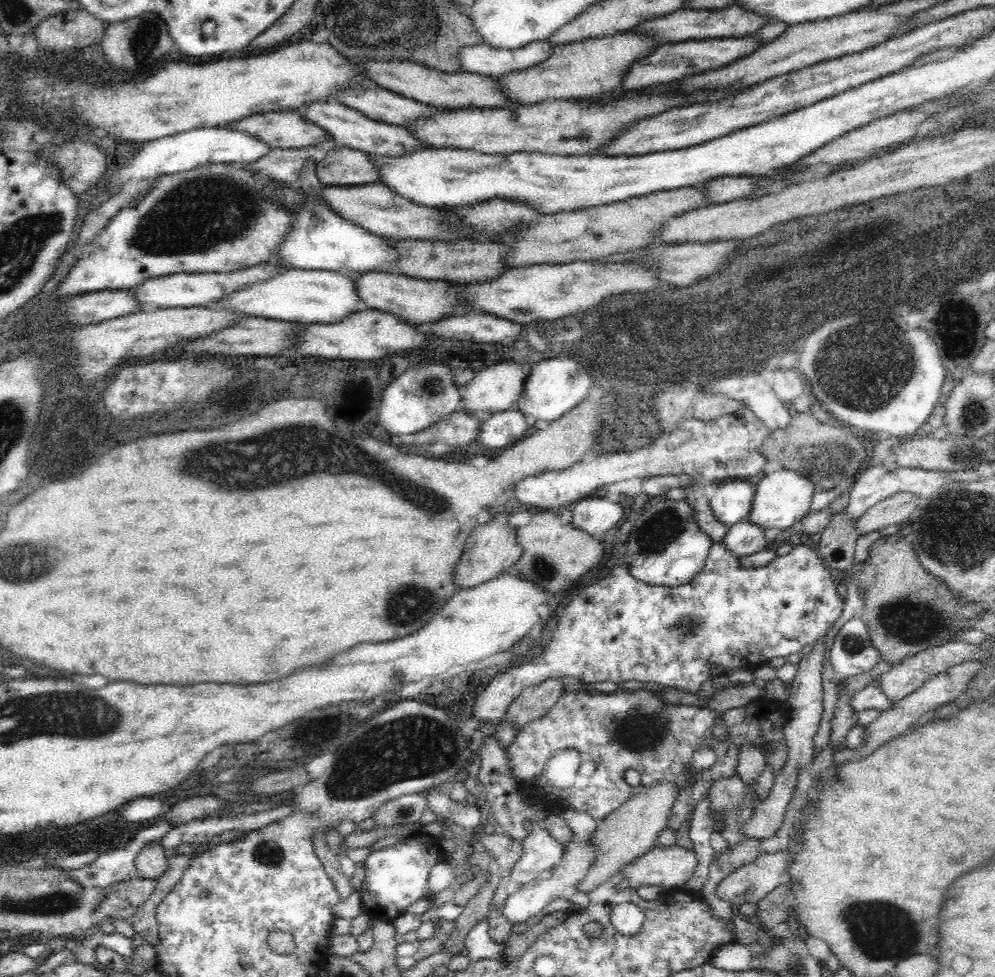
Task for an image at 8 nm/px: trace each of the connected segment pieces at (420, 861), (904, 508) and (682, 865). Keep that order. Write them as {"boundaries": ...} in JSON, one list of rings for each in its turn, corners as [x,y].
{"boundaries":[[[[416,833],[383,849],[372,851],[365,860],[366,872],[363,887],[360,891],[365,913],[375,921],[389,922],[406,913],[406,908],[410,904],[414,904],[418,898],[425,898],[429,902],[431,897],[426,893],[426,888],[430,870],[437,863],[445,862],[445,856],[442,849],[440,849],[438,841],[428,834]]],[[[896,493],[871,506],[853,523],[858,536],[882,530],[889,524],[911,520],[924,501],[912,493]]],[[[672,845],[665,849],[652,847],[624,870],[622,876],[630,880],[632,889],[640,886],[660,886],[663,890],[685,888],[698,868],[693,849]]]]}

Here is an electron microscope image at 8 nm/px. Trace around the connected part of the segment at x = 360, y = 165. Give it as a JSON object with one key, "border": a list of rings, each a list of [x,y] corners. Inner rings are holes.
{"border":[[[335,147],[317,164],[317,177],[323,186],[356,187],[383,183],[373,155],[348,147]]]}

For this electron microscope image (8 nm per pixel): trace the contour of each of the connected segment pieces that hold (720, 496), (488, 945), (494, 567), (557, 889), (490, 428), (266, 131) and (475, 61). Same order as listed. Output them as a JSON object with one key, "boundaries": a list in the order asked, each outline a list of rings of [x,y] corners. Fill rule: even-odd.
{"boundaries":[[[[732,480],[719,484],[709,505],[714,517],[726,526],[747,519],[754,496],[755,487],[748,482]]],[[[479,918],[477,924],[468,930],[465,940],[466,954],[470,961],[481,961],[483,958],[497,959],[503,957],[503,943],[492,941],[488,935],[487,918]]],[[[500,513],[491,519],[490,522],[478,526],[472,530],[466,546],[462,552],[462,558],[454,564],[454,584],[458,588],[474,588],[484,584],[502,573],[512,570],[512,567],[523,554],[522,548],[516,541],[516,530],[508,525],[509,515]]],[[[559,810],[557,813],[573,832],[573,841],[564,844],[565,855],[558,865],[552,869],[543,871],[537,878],[534,878],[530,883],[526,883],[520,888],[510,890],[508,897],[505,899],[501,912],[504,918],[510,922],[511,926],[515,924],[522,924],[532,916],[537,916],[541,909],[552,900],[552,898],[564,898],[574,902],[575,907],[573,912],[580,908],[586,908],[589,903],[589,895],[582,891],[576,891],[577,883],[584,878],[588,870],[593,864],[594,856],[596,856],[596,849],[590,843],[590,836],[593,836],[597,829],[597,822],[594,821],[588,814],[582,812],[564,812]]],[[[513,407],[490,415],[480,424],[475,441],[484,448],[504,448],[525,438],[524,434],[527,436],[530,432],[525,416]]],[[[295,109],[247,116],[233,122],[231,128],[251,134],[272,149],[297,149],[331,140],[323,128],[305,120]]],[[[541,40],[514,50],[480,44],[460,50],[461,68],[470,73],[501,77],[511,72],[532,68],[544,62],[554,50],[549,40]]]]}

